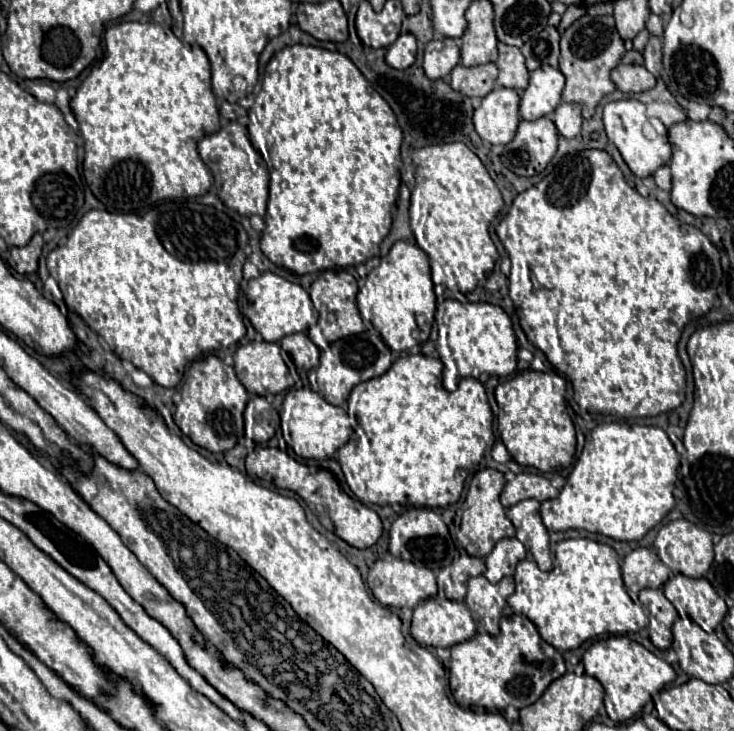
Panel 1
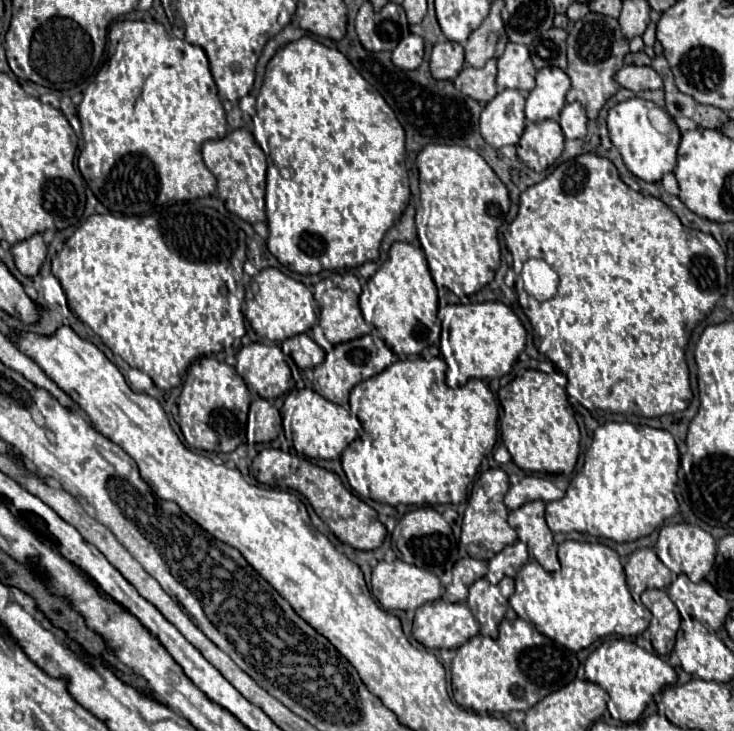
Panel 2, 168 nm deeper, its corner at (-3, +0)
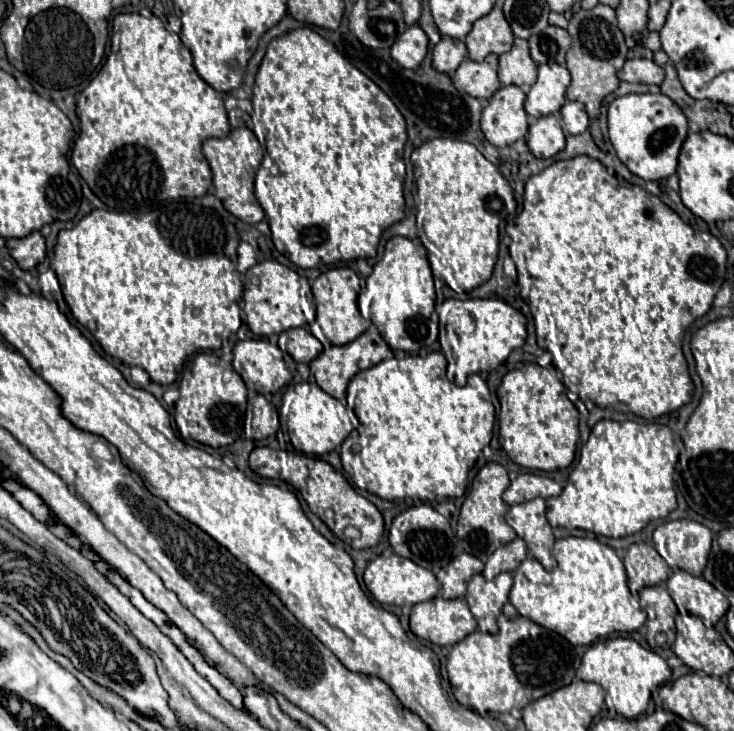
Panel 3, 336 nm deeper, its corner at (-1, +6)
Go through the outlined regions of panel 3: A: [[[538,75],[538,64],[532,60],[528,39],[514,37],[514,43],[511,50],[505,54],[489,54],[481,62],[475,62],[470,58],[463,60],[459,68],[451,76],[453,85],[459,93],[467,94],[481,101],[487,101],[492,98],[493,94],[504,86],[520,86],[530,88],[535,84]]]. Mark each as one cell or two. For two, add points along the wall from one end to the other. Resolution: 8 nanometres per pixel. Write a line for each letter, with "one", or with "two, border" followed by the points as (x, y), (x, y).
A: two, border (498, 55), (497, 77), (502, 84)

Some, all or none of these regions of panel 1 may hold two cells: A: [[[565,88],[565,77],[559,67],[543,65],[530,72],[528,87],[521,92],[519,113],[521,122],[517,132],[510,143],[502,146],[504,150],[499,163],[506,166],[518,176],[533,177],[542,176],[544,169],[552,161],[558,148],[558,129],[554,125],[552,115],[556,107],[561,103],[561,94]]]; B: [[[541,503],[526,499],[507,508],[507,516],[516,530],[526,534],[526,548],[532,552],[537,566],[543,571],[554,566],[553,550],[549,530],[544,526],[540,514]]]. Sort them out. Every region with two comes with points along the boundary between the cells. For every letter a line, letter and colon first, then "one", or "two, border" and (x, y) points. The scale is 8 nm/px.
A: two, border (551, 117), (543, 116), (530, 120), (521, 119)
B: one

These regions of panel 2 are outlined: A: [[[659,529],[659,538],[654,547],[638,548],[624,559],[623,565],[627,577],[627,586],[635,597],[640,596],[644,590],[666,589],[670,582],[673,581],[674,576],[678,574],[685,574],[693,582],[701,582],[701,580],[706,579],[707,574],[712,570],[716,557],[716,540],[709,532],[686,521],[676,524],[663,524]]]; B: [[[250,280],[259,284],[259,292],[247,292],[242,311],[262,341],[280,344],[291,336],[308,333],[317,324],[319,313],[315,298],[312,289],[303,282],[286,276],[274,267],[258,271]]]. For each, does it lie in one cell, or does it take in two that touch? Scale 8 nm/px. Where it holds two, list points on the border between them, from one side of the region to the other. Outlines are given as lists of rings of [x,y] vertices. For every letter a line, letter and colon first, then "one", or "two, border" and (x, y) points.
A: two, border (654, 547), (653, 551), (656, 556), (673, 576)
B: one

